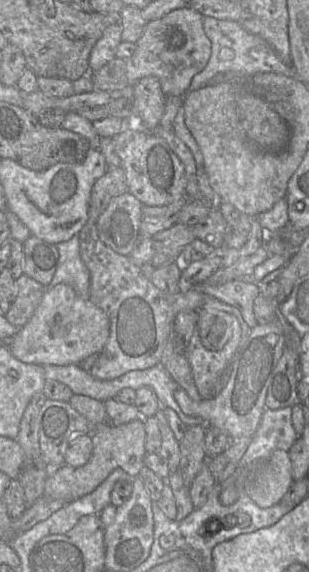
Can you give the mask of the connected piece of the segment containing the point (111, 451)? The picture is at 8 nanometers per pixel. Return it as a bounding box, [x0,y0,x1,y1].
[42,418,147,504]

